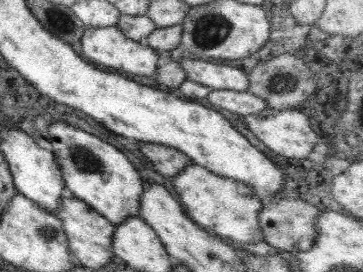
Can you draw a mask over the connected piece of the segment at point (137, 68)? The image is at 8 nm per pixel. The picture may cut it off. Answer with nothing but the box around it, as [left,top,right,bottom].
[82,26,164,76]

